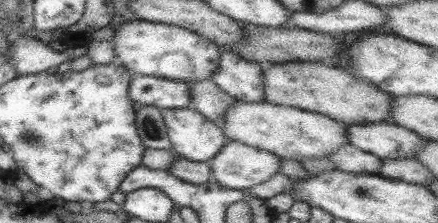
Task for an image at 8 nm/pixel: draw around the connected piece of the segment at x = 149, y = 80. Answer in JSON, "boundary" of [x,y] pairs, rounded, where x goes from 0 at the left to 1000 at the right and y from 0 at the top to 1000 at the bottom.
{"boundary":[[[322,341],[297,368],[295,426],[320,471],[352,471],[365,489],[429,484],[436,480],[438,381],[429,363]]]}

